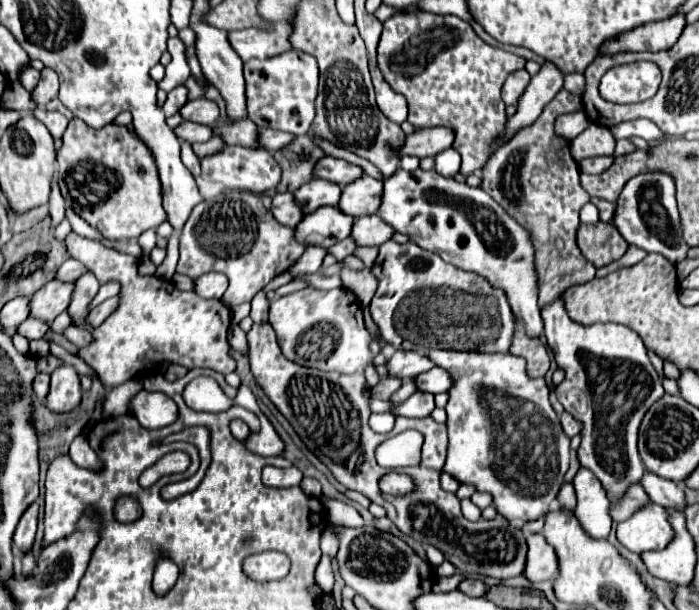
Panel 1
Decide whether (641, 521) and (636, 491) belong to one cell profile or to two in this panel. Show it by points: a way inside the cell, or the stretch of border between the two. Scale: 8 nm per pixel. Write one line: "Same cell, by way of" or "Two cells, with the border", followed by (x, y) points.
Two cells, with the border (618, 523), (628, 520), (629, 517), (632, 517), (636, 512), (639, 512), (642, 508), (645, 508), (646, 506), (648, 506), (648, 504), (651, 503)

